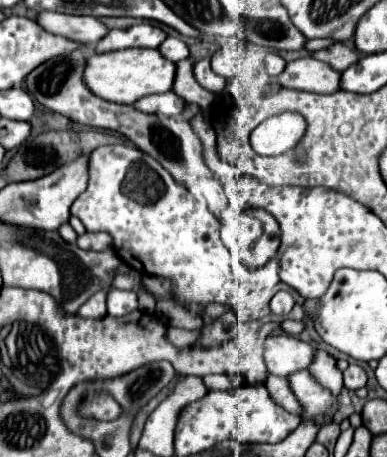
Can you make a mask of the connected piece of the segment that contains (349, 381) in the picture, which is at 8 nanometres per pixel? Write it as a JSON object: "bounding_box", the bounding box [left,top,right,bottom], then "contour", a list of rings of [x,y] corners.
{"bounding_box":[344,365,368,391],"contour":[[[350,365],[350,367],[344,371],[344,387],[348,387],[350,391],[356,391],[356,389],[364,387],[366,381],[368,381],[366,371],[364,371],[360,365]]]}

